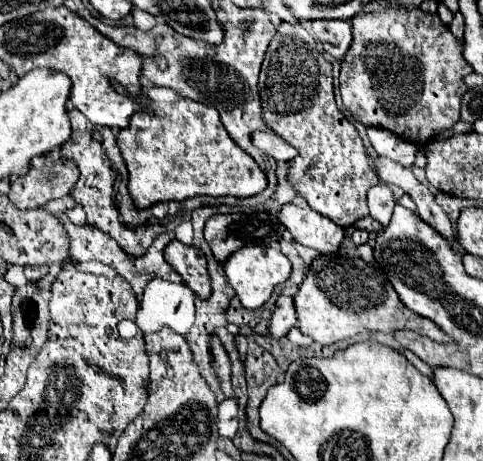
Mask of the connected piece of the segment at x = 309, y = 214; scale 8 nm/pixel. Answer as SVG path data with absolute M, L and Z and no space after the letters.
M287 203L281 207L277 217L279 223L293 235L293 241L317 249L319 253L333 253L343 241L343 229L309 207Z

